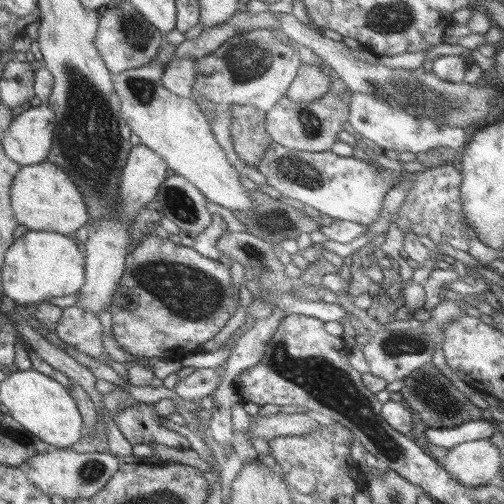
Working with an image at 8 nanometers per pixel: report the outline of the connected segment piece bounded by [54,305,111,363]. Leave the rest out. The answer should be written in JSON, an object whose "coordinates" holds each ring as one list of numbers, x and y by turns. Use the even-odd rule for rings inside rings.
{"coordinates":[[76,305,65,307,54,331,62,342,99,363,110,361,111,357,102,345,102,324,96,313]]}

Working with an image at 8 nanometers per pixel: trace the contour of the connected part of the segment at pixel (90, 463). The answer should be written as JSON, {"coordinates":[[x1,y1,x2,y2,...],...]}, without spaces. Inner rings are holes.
{"coordinates":[[56,449,27,458,21,467,30,482,49,497,88,500,109,483,111,476,119,469,121,463,120,459,108,452,79,453,72,449]]}

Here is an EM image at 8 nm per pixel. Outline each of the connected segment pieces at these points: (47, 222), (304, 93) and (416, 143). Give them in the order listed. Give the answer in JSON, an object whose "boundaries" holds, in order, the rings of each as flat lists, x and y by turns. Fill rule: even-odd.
{"boundaries":[[[47,161,30,167,21,167,14,175,10,196,12,211,18,225,26,227,31,232,56,232,70,237,90,220,82,193,73,179]],[[301,63,294,81,288,87,284,98,304,104,304,102,314,102,328,93,330,78,322,72,318,65]],[[352,93,348,104,350,104,350,111,348,111,347,122,352,130,356,130,356,134,360,134,362,139,374,142,381,152,392,151,398,154,411,152,417,155,440,146,461,151,469,142,469,134,466,134,462,128,442,125,426,117,416,117,405,108,390,106,385,100,376,99,374,96]]]}

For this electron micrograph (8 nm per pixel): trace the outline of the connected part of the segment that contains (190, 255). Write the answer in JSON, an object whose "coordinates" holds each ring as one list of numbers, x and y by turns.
{"coordinates":[[150,234,126,257,125,269,111,302,114,340,132,356,178,360,197,346,214,338,239,307,238,291,233,285,229,267,219,260,204,257,192,247,176,245,170,239]]}

